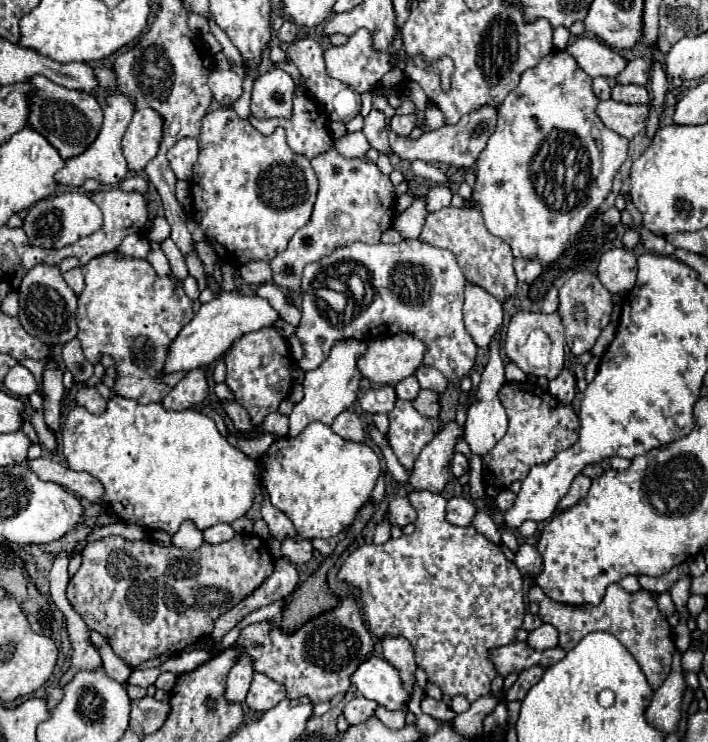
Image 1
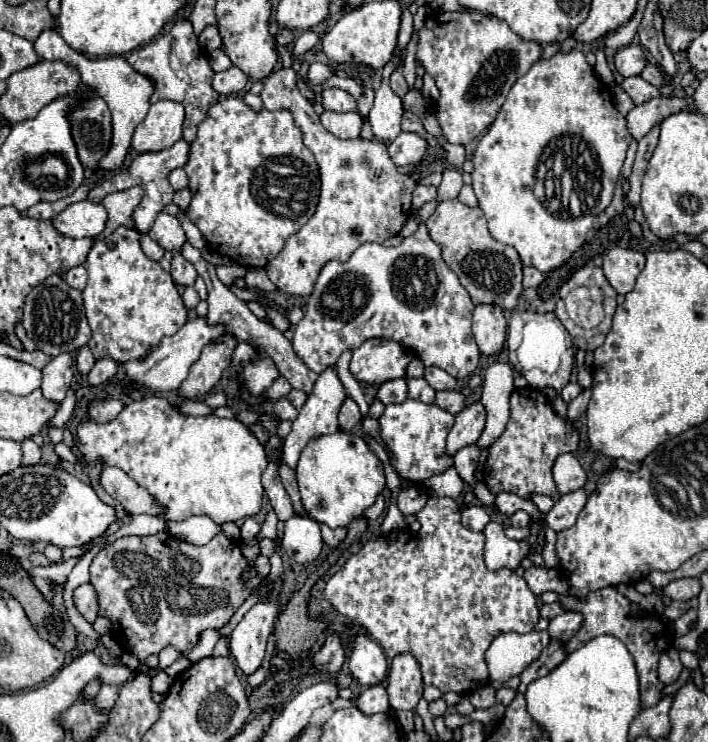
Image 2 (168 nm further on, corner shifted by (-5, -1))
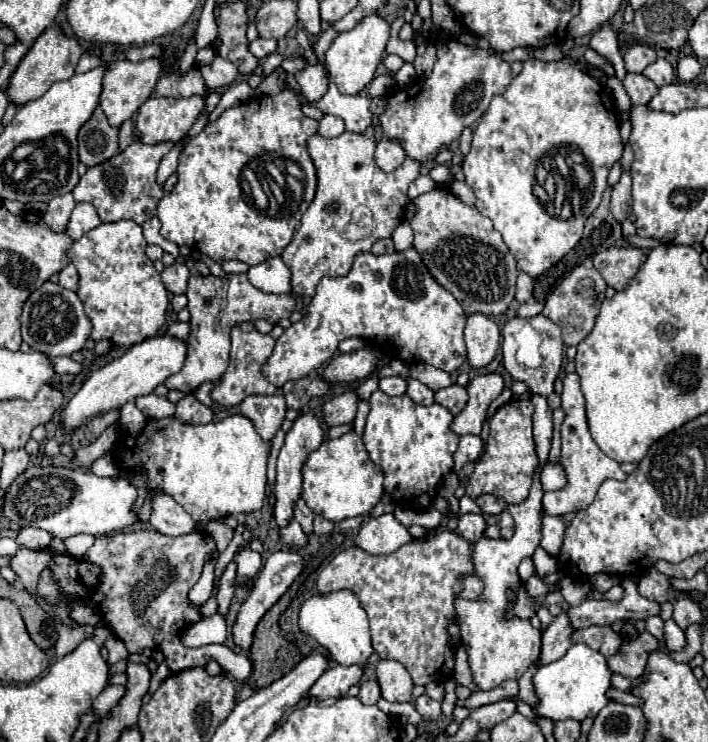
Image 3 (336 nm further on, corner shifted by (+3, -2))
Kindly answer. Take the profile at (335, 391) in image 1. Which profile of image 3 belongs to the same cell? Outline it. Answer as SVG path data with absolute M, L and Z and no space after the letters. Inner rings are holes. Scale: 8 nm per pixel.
M307 412L307 414L301 414L297 420L295 420L295 424L293 424L293 428L287 432L287 436L285 436L285 444L283 444L283 448L281 448L281 452L279 452L279 458L277 458L277 480L275 480L275 512L273 512L273 516L275 516L275 522L283 528L283 526L287 526L291 520L293 520L293 504L297 502L297 498L301 496L301 492L303 492L303 474L301 474L301 468L303 468L303 464L307 462L307 456L309 456L309 452L313 452L313 450L317 450L319 446L321 446L321 442L323 442L323 430L321 430L321 422L317 420L317 416L315 414L311 414L311 412Z

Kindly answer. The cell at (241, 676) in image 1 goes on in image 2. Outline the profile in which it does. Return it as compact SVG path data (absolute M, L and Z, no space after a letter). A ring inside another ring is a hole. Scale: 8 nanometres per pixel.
M275 599L259 601L253 609L245 613L241 623L231 633L229 637L231 655L235 657L237 667L245 675L251 675L261 667L267 637L273 631L275 617L277 617L277 601Z

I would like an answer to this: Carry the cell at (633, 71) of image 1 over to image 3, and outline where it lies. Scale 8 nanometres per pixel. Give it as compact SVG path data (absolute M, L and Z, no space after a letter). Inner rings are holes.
M659 58L657 62L649 64L649 66L645 68L645 72L643 72L643 74L645 74L649 80L653 80L659 88L661 88L661 86L671 84L671 82L673 82L673 76L675 76L673 66L671 66L665 58Z

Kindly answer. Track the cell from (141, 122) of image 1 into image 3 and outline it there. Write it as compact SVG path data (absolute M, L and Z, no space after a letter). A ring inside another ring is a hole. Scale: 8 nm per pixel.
M151 96L137 112L135 128L143 144L179 142L205 110L205 96L155 98Z

